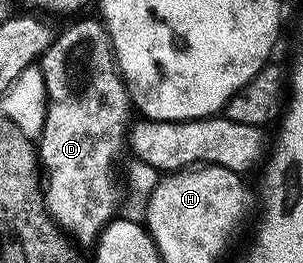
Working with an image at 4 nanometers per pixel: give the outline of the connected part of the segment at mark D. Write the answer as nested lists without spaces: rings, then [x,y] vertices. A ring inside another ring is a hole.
[[[99,19],[79,20],[72,22],[77,24],[70,25],[65,32],[63,29],[42,57],[48,91],[48,117],[44,133],[38,137],[38,160],[46,177],[46,191],[42,199],[48,215],[77,245],[92,246],[103,234],[104,227],[118,216],[116,207],[120,204],[122,192],[116,189],[116,163],[128,148],[128,134],[134,123],[134,105],[128,85],[120,75],[120,65],[116,63],[116,51],[107,28]]]

